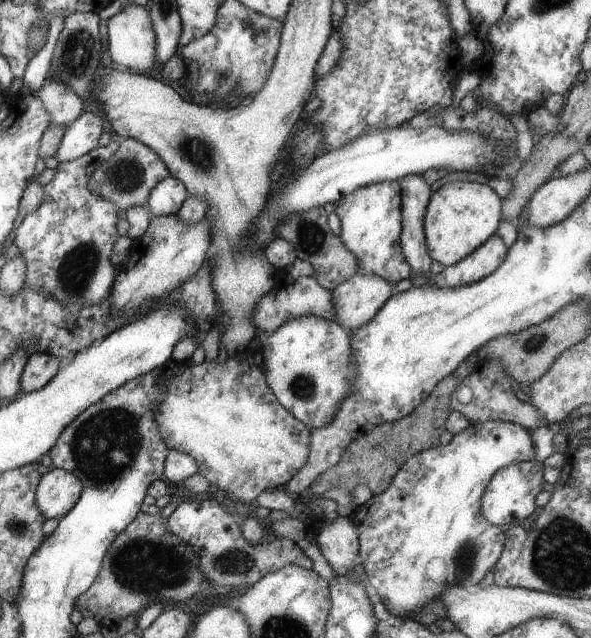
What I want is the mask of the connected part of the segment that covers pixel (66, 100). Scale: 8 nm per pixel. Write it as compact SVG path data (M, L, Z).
M47 76L40 89L31 91L32 95L43 101L49 115L51 124L69 126L83 111L83 100L70 87L64 86L61 81Z

